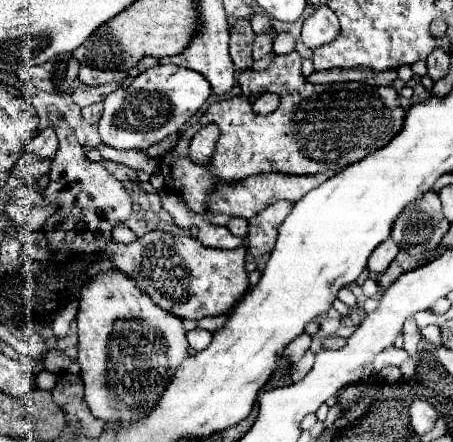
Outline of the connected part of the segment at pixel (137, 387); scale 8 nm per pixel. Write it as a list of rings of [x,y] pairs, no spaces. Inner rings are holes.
[[[110,269],[94,275],[80,291],[78,299],[78,363],[82,367],[84,381],[84,399],[94,417],[104,421],[136,421],[152,411],[160,395],[166,391],[166,385],[172,381],[172,375],[180,361],[188,357],[186,329],[178,319],[178,325],[170,319],[172,313],[160,309],[152,299],[136,287],[136,283],[122,271]]]

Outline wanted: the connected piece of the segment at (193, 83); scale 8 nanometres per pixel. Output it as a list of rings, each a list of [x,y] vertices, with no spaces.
[[[160,65],[140,73],[126,89],[116,89],[104,99],[104,113],[98,121],[102,143],[114,149],[146,151],[150,145],[180,133],[182,125],[206,103],[212,89],[208,81],[178,65]]]

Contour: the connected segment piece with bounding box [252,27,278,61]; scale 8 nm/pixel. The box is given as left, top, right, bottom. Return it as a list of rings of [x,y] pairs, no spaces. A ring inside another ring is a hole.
[[[270,27],[266,33],[256,35],[256,39],[254,39],[254,53],[252,53],[256,61],[258,61],[258,59],[262,59],[264,55],[272,53],[272,43],[274,43],[276,35],[278,35],[278,31],[276,31],[274,27]]]

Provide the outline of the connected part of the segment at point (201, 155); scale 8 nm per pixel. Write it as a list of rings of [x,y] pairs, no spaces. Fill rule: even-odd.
[[[206,125],[194,135],[190,145],[190,157],[196,163],[206,163],[210,159],[210,155],[214,153],[214,145],[218,141],[218,133],[220,131],[216,125]]]

